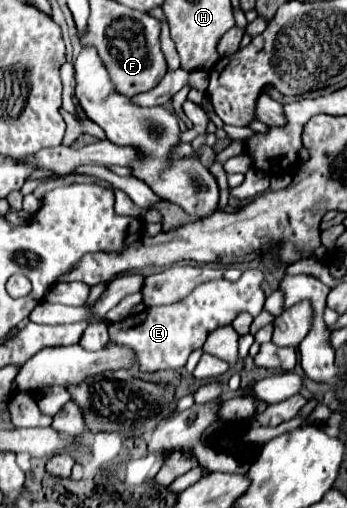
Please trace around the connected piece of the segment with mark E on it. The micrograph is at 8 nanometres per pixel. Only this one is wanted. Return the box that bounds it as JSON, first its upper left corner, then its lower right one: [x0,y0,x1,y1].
[109,269,265,371]

